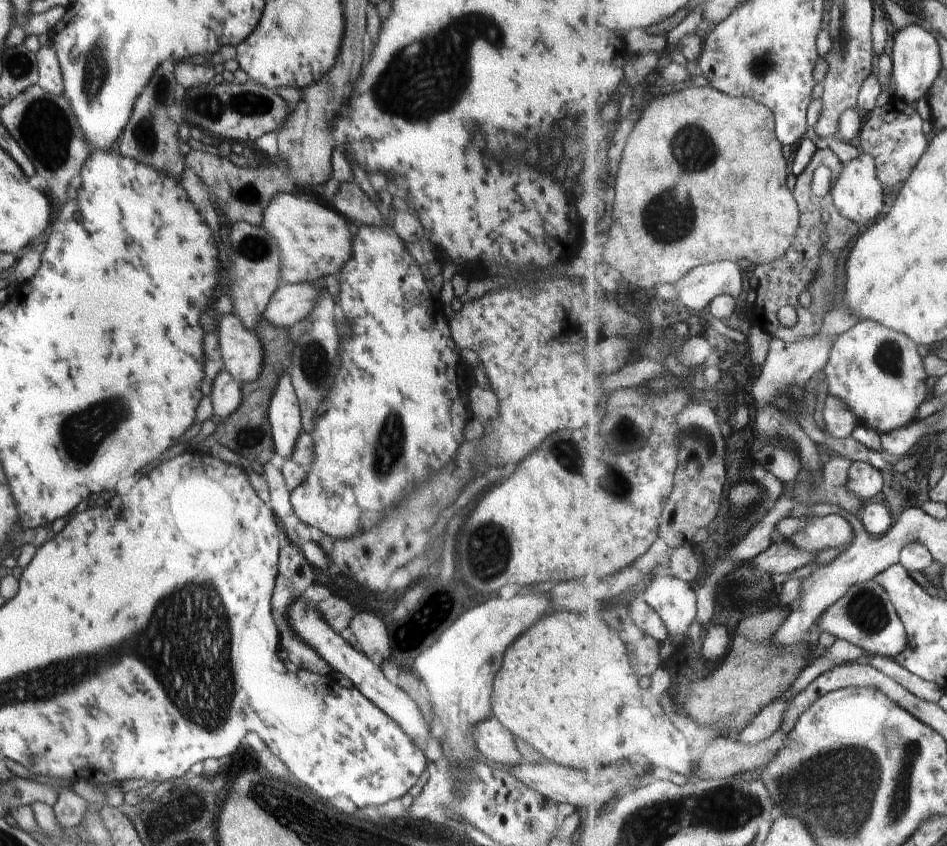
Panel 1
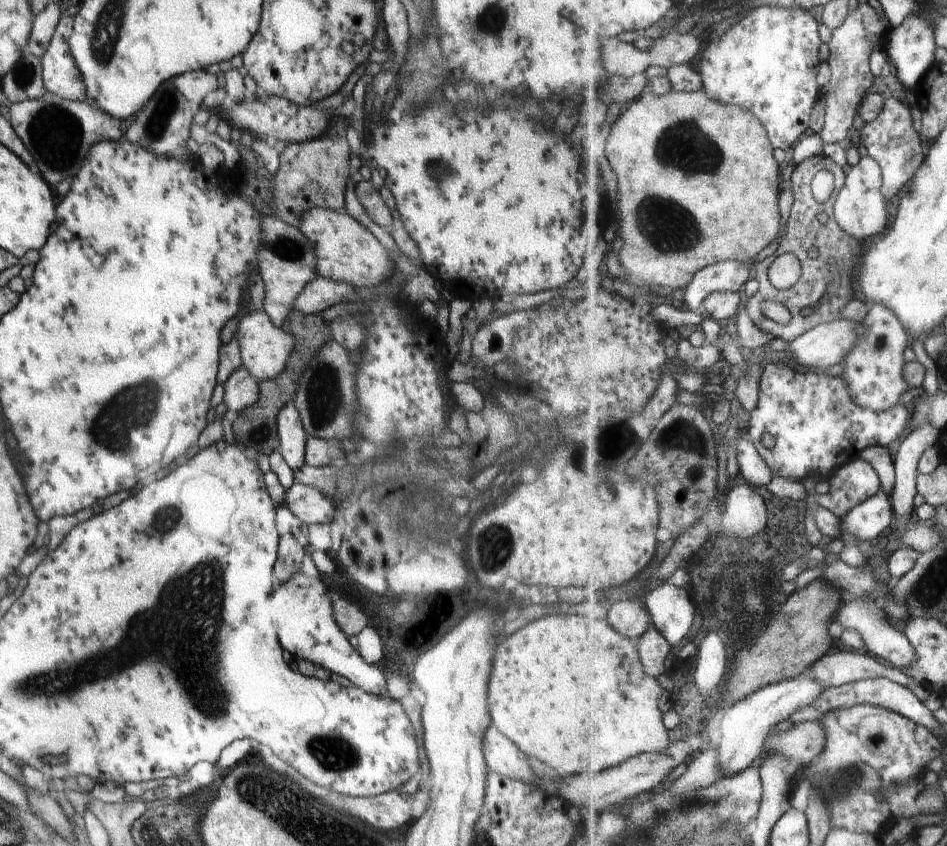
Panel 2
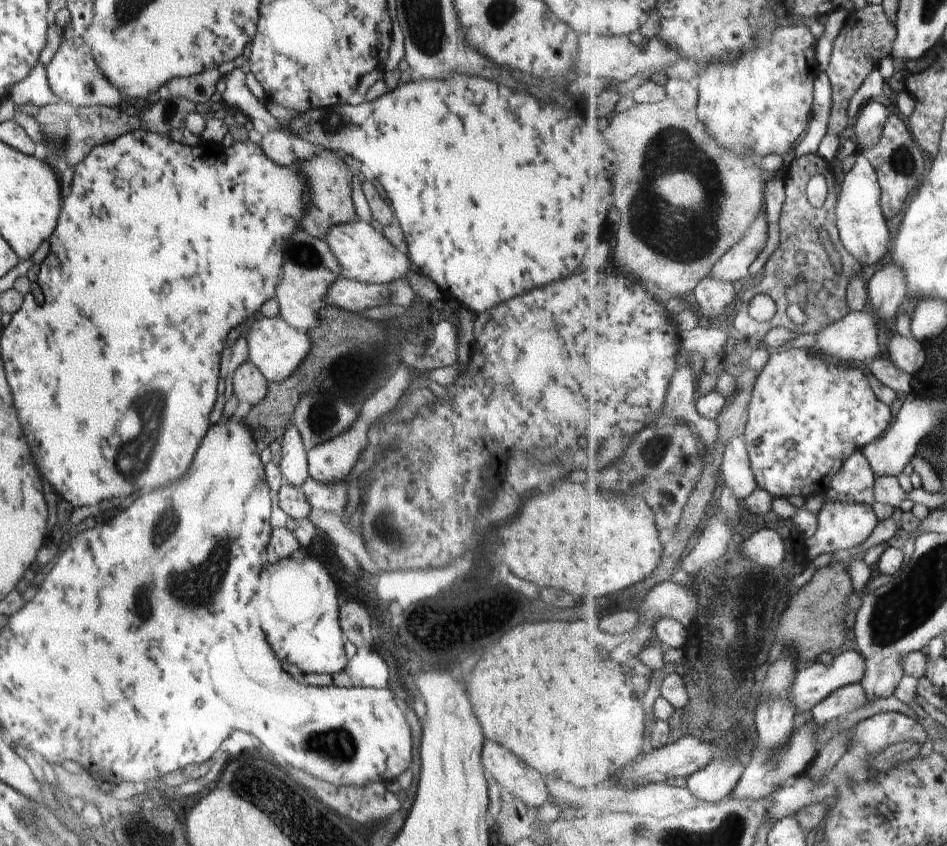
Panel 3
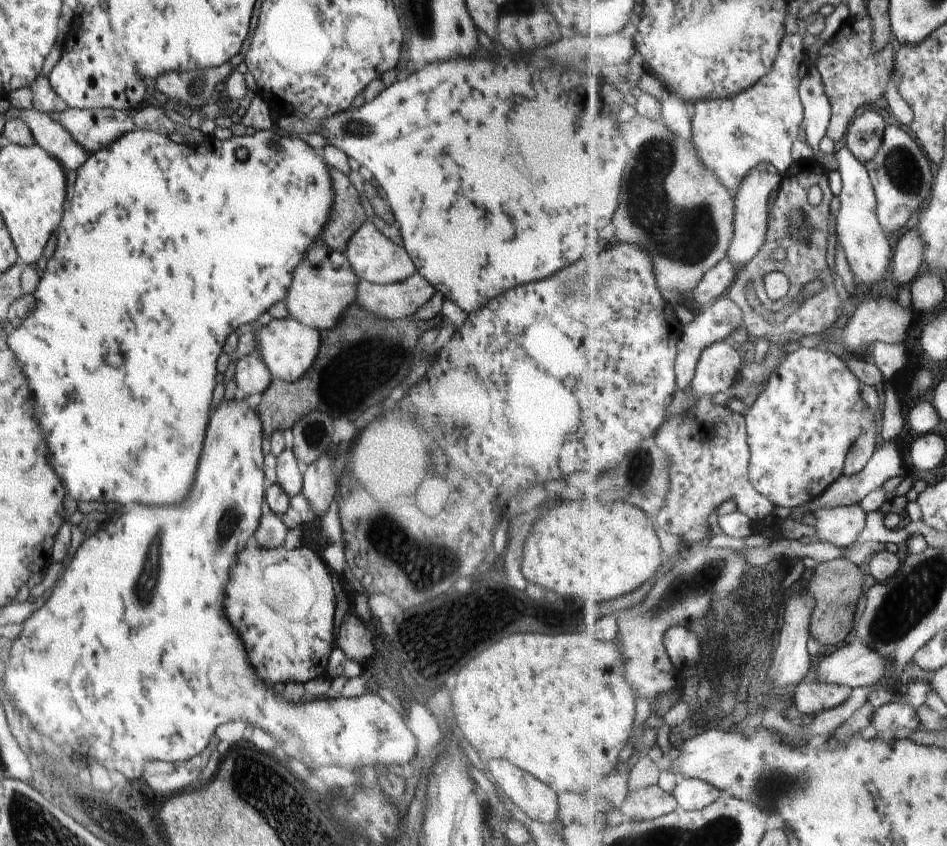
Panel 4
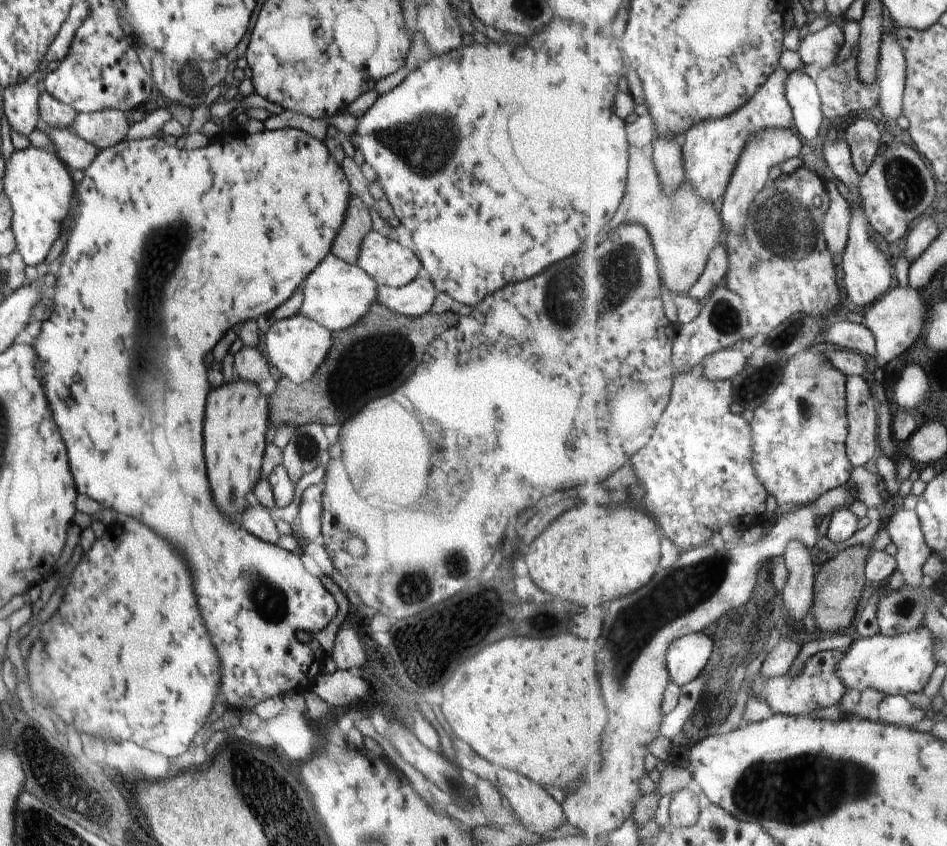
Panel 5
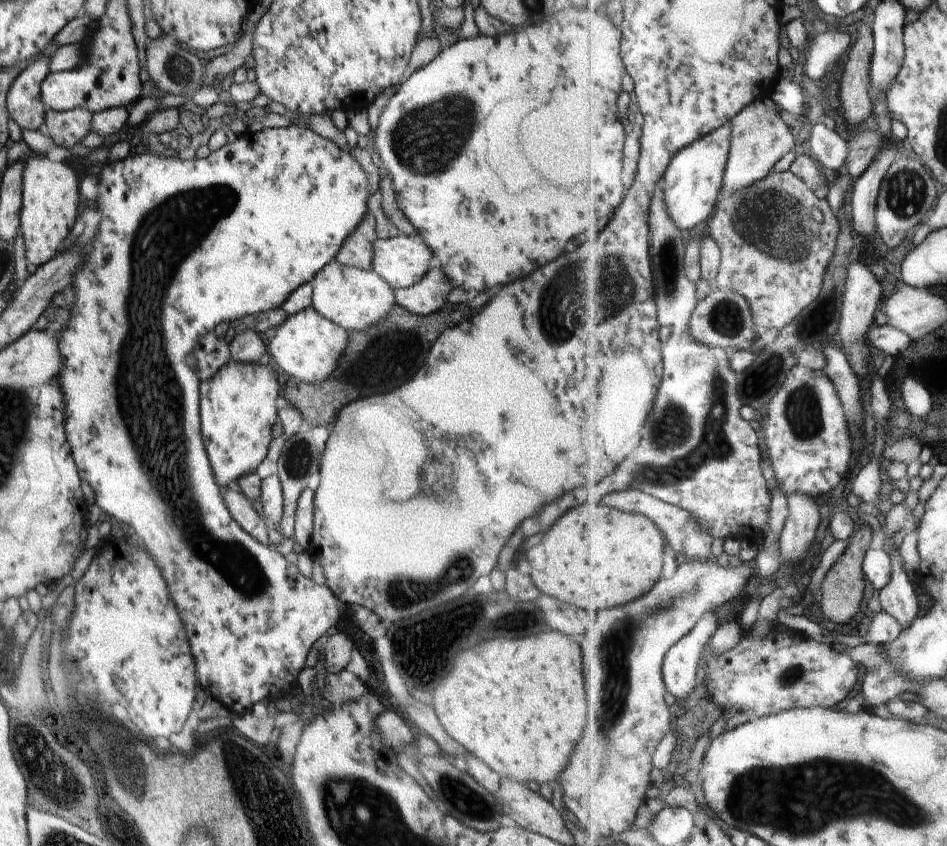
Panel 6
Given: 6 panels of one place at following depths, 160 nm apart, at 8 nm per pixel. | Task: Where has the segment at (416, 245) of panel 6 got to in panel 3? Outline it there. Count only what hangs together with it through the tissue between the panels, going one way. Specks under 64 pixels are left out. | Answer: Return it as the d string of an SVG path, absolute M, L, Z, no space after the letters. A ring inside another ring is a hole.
M358 220L333 226L325 240L341 266L341 276L366 284L390 285L412 270L411 261L369 223Z

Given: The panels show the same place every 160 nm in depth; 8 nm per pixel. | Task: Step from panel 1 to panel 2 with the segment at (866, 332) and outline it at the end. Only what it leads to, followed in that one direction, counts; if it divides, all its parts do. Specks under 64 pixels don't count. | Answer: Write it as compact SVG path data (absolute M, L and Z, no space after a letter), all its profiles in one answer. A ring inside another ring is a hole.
M876 303L872 304L870 314L864 321L864 326L867 328L867 337L860 345L854 346L849 355L845 358L844 374L842 377L849 382L853 397L862 405L875 411L885 411L893 408L898 403L901 403L901 398L910 390L909 382L905 378L906 350L911 348L913 340L912 334L904 326L899 314L887 304Z

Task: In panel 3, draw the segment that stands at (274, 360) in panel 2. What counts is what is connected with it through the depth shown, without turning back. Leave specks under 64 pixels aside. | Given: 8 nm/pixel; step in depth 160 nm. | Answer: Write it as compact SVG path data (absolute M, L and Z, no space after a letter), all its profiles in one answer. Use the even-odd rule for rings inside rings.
M279 316L257 319L250 326L246 340L249 346L249 361L258 368L268 381L282 382L288 377L292 378L292 374L311 349L310 337L306 333L291 327Z

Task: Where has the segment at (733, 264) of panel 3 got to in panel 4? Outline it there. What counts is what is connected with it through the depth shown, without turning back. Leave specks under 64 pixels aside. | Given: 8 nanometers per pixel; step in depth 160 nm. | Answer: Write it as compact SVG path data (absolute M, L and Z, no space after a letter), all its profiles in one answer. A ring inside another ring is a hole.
M754 169L746 177L745 183L740 187L740 192L736 195L735 240L731 244L728 258L740 270L754 260L755 256L761 252L761 248L766 244L773 197L780 188L781 180L782 175L780 172L772 174L766 170L757 171Z

